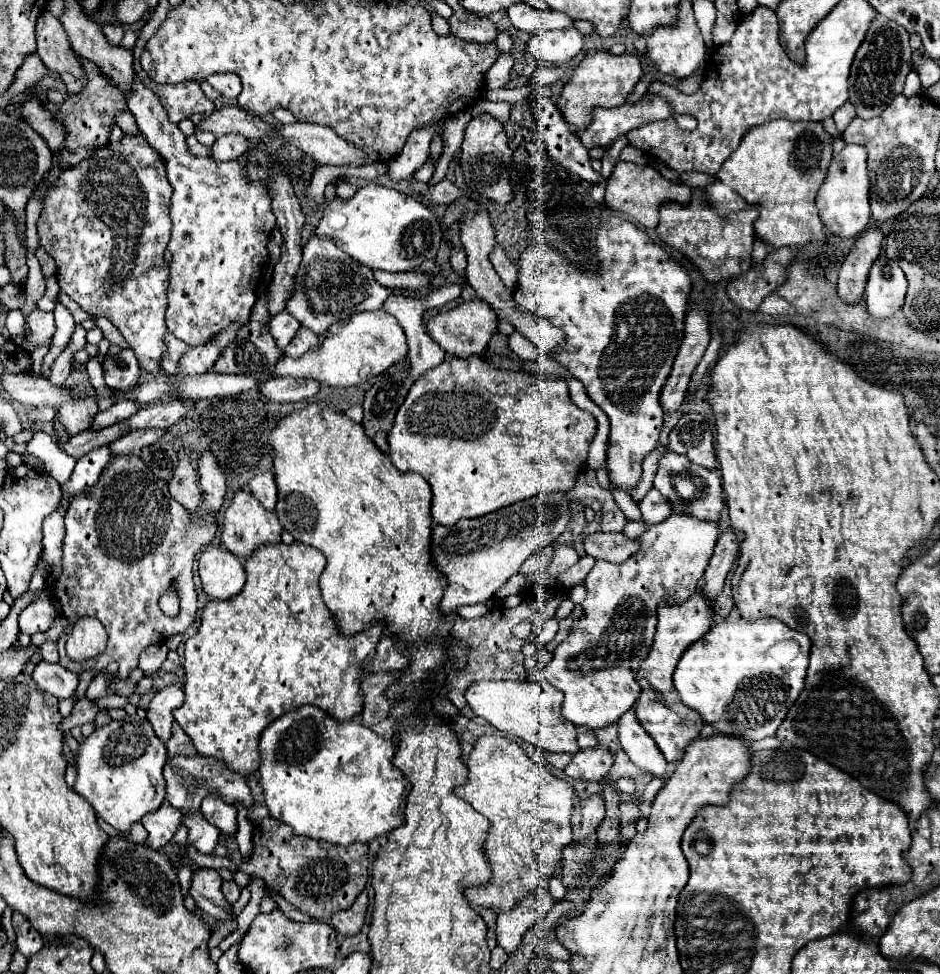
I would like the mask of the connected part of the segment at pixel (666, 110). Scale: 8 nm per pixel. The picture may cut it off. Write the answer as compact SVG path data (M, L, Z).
M647 91L639 101L625 103L613 109L593 109L593 121L581 135L587 149L611 145L619 135L627 135L631 129L645 125L647 121L665 121L667 117L677 117L663 101L663 97Z

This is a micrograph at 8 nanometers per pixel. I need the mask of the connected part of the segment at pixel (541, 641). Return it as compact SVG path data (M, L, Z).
M549 619L549 621L543 625L541 635L535 639L537 647L545 647L545 645L555 637L555 633L557 633L557 625L559 625L559 621L557 621L557 619Z

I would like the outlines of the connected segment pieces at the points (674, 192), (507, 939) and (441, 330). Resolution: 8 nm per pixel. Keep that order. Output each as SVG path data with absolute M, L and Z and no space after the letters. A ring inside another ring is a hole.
M619 161L607 179L605 187L605 205L607 209L621 211L625 213L633 223L641 225L643 229L655 229L659 221L659 205L667 201L675 201L679 205L687 205L691 201L691 189L687 185L675 185L667 181L657 169L649 165L635 165L635 163L625 163Z
M533 895L523 899L515 909L511 911L499 911L497 913L497 943L501 949L505 949L507 955L513 955L527 929L541 923L547 913L553 907L553 899L547 895Z
M473 299L473 301L465 301L461 303L459 307L451 309L451 311L445 311L445 313L439 313L437 317L433 317L429 321L429 331L431 331L431 337L451 355L457 355L457 357L471 357L471 355L481 355L491 337L497 333L497 327L499 327L499 321L497 321L497 315L495 311L481 299Z

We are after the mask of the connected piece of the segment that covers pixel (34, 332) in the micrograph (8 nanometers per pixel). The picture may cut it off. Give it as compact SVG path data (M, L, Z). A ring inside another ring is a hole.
M35 307L27 315L27 327L29 327L29 335L21 343L21 349L27 349L27 353L33 353L37 347L49 345L55 333L55 319L51 313L45 313L39 307Z

